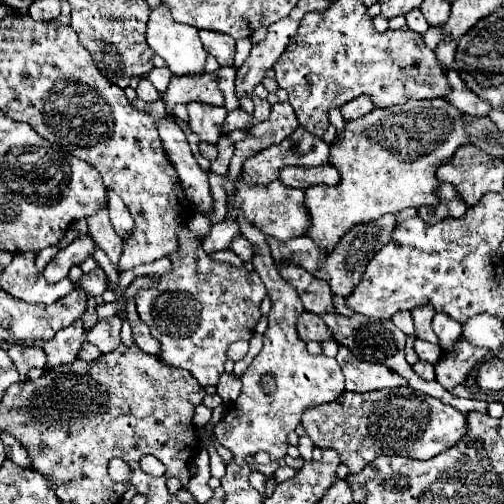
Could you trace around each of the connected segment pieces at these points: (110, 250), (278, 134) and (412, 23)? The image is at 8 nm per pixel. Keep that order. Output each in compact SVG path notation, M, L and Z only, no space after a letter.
M102 209L96 215L88 217L88 225L90 225L90 237L94 239L94 243L108 253L108 257L116 267L116 259L120 257L120 251L122 251L122 239L120 235L116 235L114 227L110 227L112 223L108 219L108 211Z
M288 101L272 105L272 113L270 113L268 121L254 123L248 137L244 141L236 143L236 151L234 151L232 163L228 167L226 179L230 179L234 183L240 177L240 171L248 157L256 155L260 149L264 149L272 143L284 141L288 135L292 135L292 131L296 131L296 127L298 127L298 119Z
M412 9L412 11L406 15L406 21L408 21L408 27L410 27L412 31L416 31L416 33L426 33L428 27L430 27L420 9Z

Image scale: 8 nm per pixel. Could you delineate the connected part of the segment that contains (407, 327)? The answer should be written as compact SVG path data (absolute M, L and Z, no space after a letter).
M400 311L396 315L392 315L392 323L402 329L406 335L414 335L414 325L412 325L412 317L410 311Z

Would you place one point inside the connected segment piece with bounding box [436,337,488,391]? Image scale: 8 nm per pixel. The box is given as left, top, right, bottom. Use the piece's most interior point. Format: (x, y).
(456, 366)

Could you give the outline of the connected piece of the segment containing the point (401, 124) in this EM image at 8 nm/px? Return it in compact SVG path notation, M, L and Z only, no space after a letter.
M428 99L428 101L408 101L400 107L374 109L368 115L348 121L342 137L332 145L332 165L340 169L342 181L334 187L310 187L306 189L306 207L312 215L312 227L308 229L308 237L312 237L326 251L332 251L340 237L354 227L356 223L368 223L384 213L400 213L406 207L436 207L440 203L438 187L440 181L436 171L442 163L448 163L456 153L456 147L470 143L464 113L450 105L446 99Z

